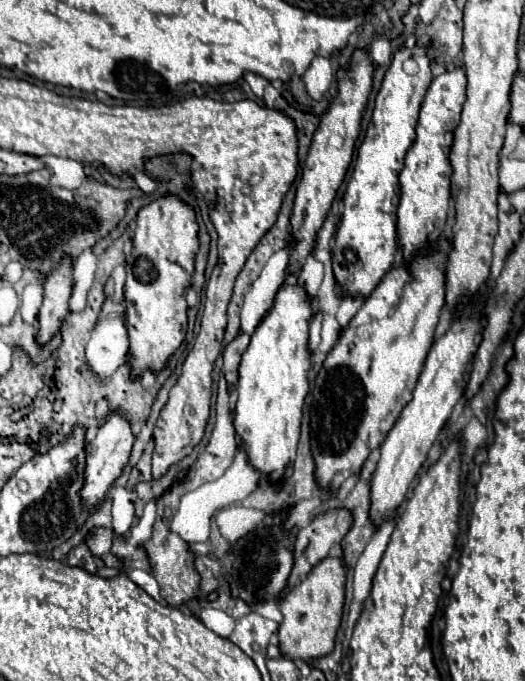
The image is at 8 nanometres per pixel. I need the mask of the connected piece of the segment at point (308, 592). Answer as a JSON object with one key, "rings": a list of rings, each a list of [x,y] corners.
{"rings":[[[343,557],[321,559],[307,577],[291,587],[287,597],[279,603],[283,613],[283,623],[279,627],[279,647],[291,659],[309,661],[313,657],[327,655],[333,651],[335,635],[341,623],[345,605],[345,561]]]}

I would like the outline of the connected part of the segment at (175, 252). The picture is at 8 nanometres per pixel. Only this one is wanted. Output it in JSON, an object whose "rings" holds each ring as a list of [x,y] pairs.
{"rings":[[[167,195],[149,205],[141,207],[137,213],[137,227],[133,231],[133,255],[147,257],[153,261],[159,273],[157,281],[151,285],[139,283],[133,273],[127,273],[125,281],[125,313],[129,329],[129,363],[133,377],[139,377],[143,369],[153,369],[157,373],[165,367],[167,359],[185,339],[187,329],[187,287],[195,271],[195,255],[199,247],[199,225],[195,211],[177,195]]]}

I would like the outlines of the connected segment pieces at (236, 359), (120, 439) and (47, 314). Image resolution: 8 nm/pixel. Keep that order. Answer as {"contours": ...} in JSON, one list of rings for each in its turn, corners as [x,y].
{"contours":[[[[239,333],[223,351],[223,373],[225,373],[225,379],[229,383],[229,387],[233,389],[235,383],[237,383],[237,369],[239,369],[239,363],[241,363],[241,355],[245,353],[249,345],[249,335],[247,333]]],[[[113,411],[105,419],[105,423],[99,427],[97,437],[87,445],[87,469],[85,469],[85,487],[83,487],[83,501],[87,507],[99,505],[107,497],[109,487],[121,475],[121,471],[131,455],[133,441],[135,441],[135,437],[133,437],[129,421],[125,419],[125,415],[121,411]]],[[[63,255],[59,265],[47,277],[45,299],[39,309],[39,333],[37,339],[47,343],[59,329],[63,319],[69,315],[69,297],[73,293],[73,261]]]]}

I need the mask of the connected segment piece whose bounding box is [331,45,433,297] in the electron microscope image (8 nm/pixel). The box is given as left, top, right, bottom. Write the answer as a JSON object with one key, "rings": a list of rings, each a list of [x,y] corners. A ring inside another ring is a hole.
{"rings":[[[415,45],[413,49],[401,47],[393,53],[393,61],[383,77],[383,85],[375,97],[375,109],[373,117],[367,125],[367,133],[363,143],[357,149],[357,161],[353,167],[351,181],[347,185],[345,197],[343,197],[343,215],[341,215],[341,225],[337,229],[335,245],[333,245],[333,271],[339,283],[345,283],[347,295],[361,295],[367,297],[375,285],[383,279],[383,275],[391,269],[395,253],[397,253],[397,205],[399,205],[399,173],[403,169],[405,153],[415,141],[415,125],[419,117],[419,107],[425,97],[425,91],[429,83],[433,81],[431,75],[431,65],[433,65],[433,55],[429,51],[429,45]]]}

